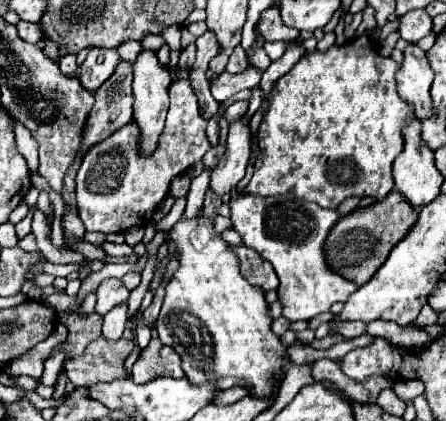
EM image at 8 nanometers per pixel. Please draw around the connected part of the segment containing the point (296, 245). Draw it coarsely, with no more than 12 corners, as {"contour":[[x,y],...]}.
{"contour":[[232,197],[242,243],[274,265],[282,315],[312,319],[358,287],[324,265],[336,209]]}

